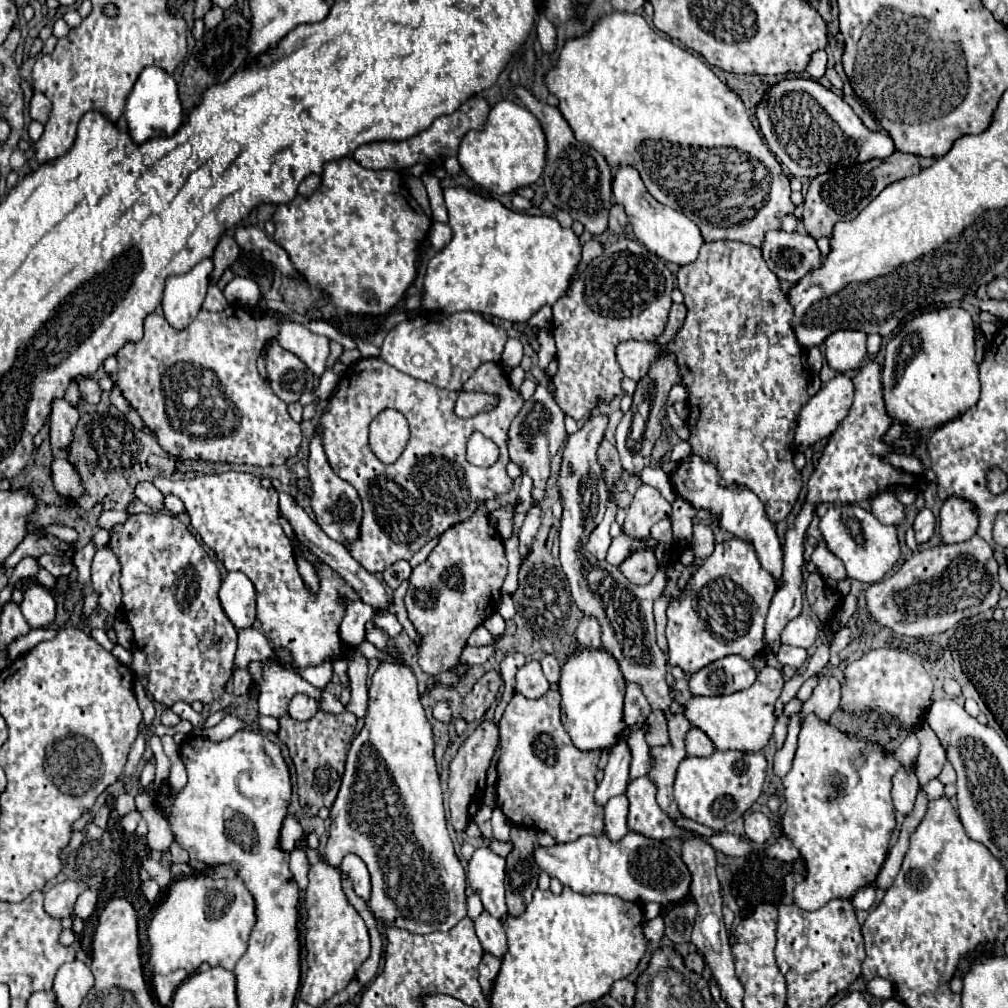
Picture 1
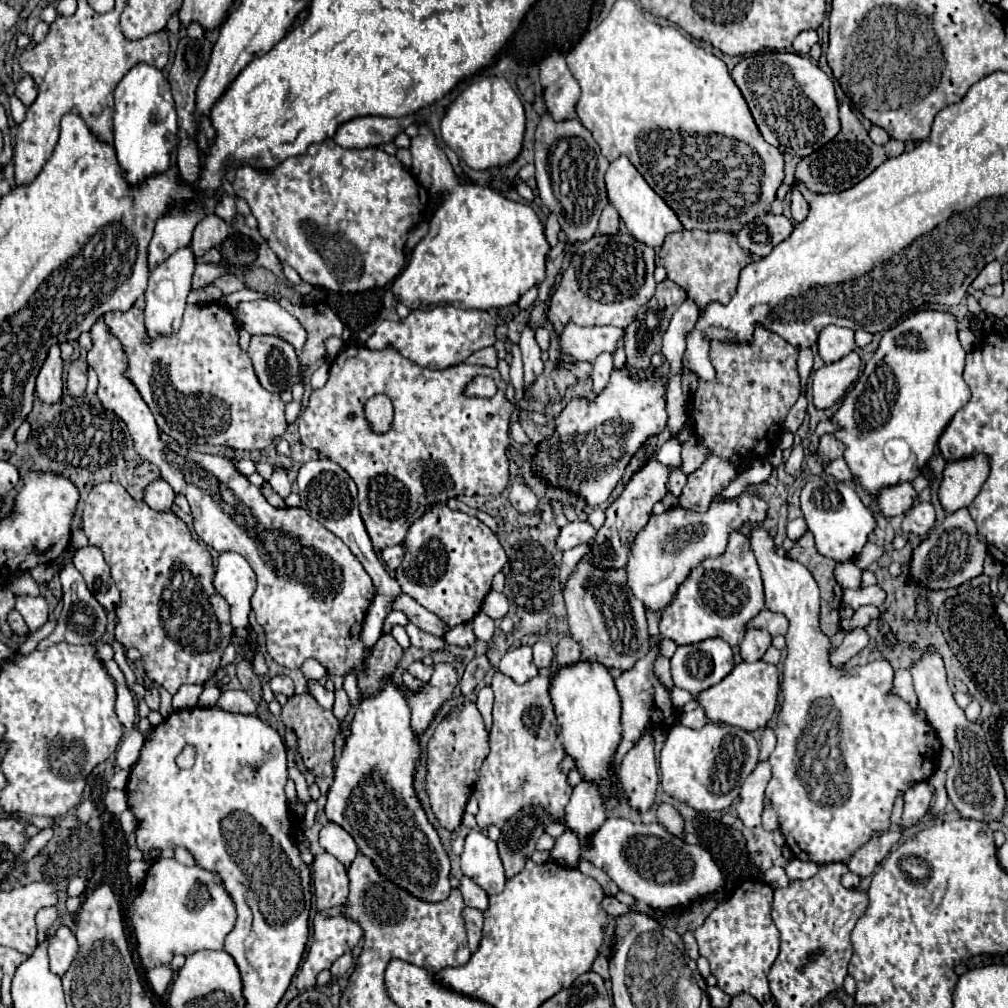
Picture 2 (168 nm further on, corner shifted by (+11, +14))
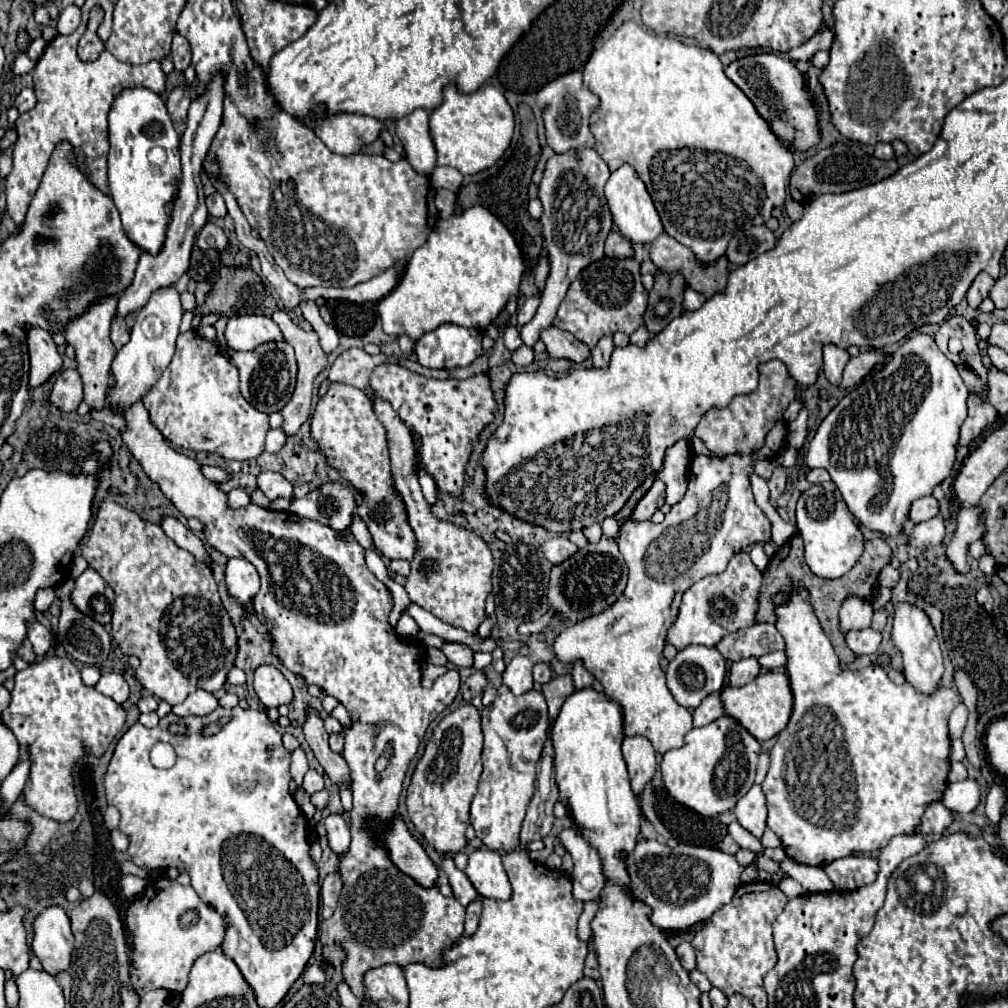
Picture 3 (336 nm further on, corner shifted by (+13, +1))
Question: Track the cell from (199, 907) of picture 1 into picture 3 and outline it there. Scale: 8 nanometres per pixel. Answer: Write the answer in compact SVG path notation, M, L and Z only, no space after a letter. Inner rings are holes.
M170 878L158 880L146 888L142 898L130 904L126 912L126 928L132 940L130 982L136 992L150 992L158 988L182 992L188 982L190 966L198 956L216 950L226 932L222 916L204 904L192 886L180 886Z

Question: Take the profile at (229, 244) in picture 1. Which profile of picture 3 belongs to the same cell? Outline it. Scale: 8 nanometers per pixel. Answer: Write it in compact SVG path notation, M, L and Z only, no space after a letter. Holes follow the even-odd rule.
M206 222L196 236L196 246L202 250L208 250L208 248L224 250L226 244L228 244L228 238L226 238L224 230L212 222Z

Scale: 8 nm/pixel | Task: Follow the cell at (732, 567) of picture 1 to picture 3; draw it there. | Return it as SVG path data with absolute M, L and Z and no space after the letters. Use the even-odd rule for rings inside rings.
M738 552L730 560L728 568L722 574L706 576L694 582L682 596L680 614L672 628L668 630L668 642L678 650L690 644L716 646L726 634L754 624L758 610L758 592L762 584L762 572L752 564L748 552Z

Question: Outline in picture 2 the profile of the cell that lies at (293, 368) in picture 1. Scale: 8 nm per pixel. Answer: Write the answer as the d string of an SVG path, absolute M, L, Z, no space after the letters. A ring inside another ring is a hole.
M256 335L250 341L248 355L264 389L282 393L300 379L300 361L290 343L274 335Z

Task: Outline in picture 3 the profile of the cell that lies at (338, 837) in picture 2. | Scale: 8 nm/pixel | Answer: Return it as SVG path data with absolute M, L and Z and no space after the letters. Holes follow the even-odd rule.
M328 814L324 818L324 824L326 824L330 848L338 856L342 856L350 846L350 828L348 828L348 822L346 822L344 814Z

